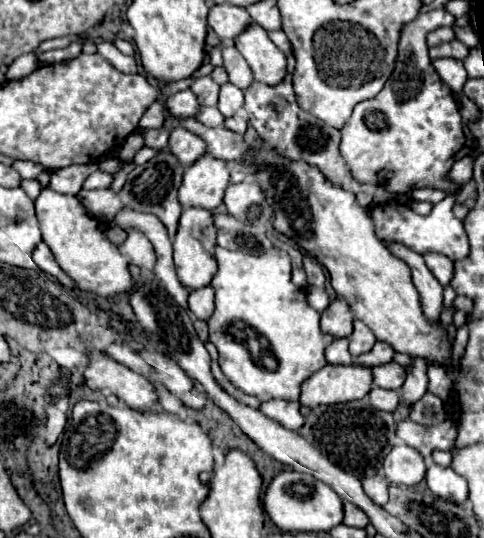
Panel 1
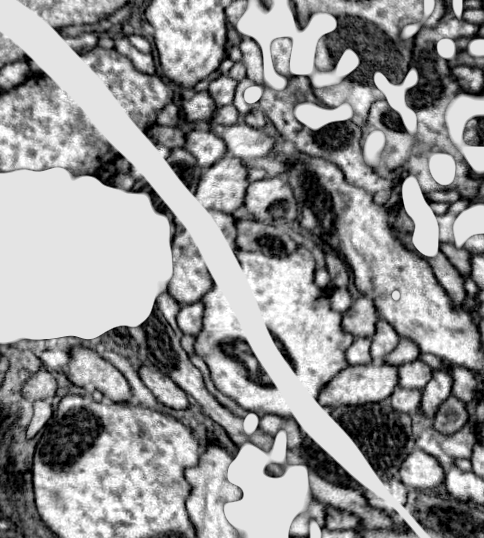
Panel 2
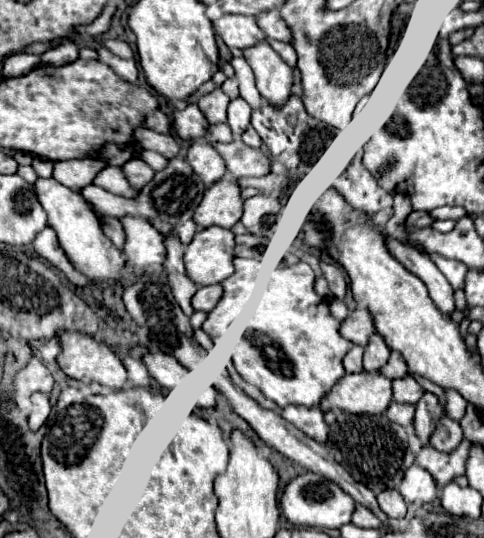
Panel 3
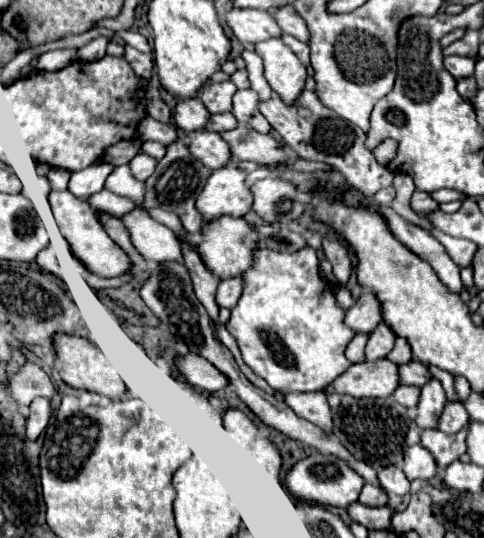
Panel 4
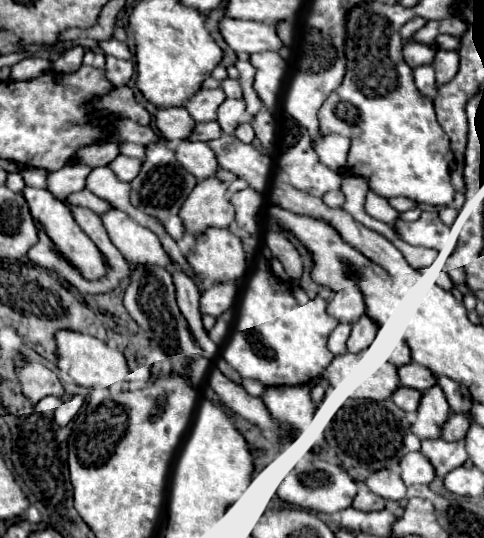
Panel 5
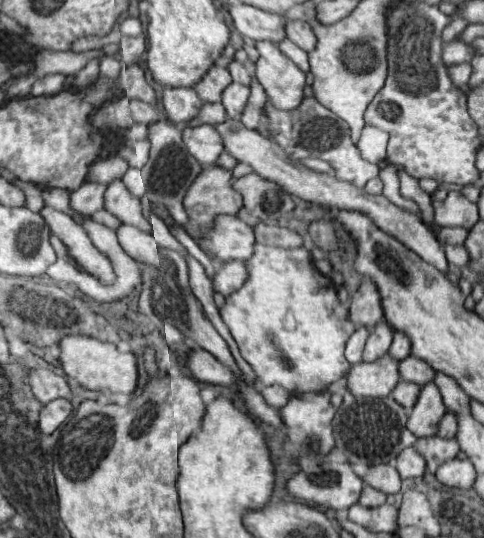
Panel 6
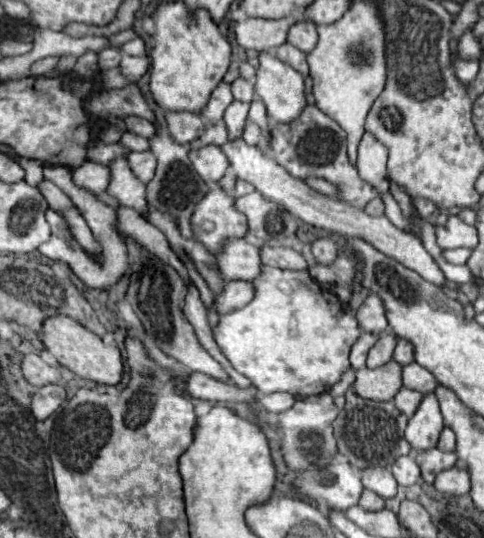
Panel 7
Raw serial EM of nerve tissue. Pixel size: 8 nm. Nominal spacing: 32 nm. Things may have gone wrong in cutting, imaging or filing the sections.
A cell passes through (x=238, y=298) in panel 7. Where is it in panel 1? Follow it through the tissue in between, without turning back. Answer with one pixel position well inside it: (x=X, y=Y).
(x=200, y=302)

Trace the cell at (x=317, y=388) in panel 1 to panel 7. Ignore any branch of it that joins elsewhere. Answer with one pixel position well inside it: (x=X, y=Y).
(x=382, y=384)

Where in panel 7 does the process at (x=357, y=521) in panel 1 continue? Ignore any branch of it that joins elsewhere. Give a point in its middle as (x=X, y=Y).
(x=369, y=500)

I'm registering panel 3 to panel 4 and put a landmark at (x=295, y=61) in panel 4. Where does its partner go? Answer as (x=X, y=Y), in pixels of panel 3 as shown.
(x=283, y=68)

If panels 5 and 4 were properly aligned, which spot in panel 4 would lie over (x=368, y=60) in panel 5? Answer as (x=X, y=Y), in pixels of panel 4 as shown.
(x=413, y=68)

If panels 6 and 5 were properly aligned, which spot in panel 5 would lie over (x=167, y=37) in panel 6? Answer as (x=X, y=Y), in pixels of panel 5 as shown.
(x=156, y=62)

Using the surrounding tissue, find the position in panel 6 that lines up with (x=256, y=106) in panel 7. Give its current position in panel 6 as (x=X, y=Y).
(x=256, y=94)

